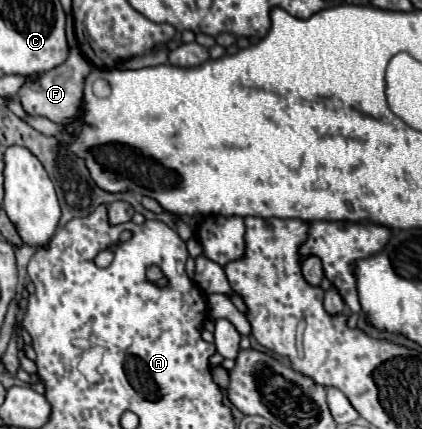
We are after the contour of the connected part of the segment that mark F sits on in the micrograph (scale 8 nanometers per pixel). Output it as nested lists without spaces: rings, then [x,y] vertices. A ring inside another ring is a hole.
[[[74,48],[70,50],[70,56],[62,66],[56,66],[54,70],[48,70],[44,74],[26,76],[26,82],[18,90],[18,100],[22,102],[24,112],[30,116],[44,116],[56,124],[66,124],[74,120],[80,114],[82,86],[90,70],[92,70],[92,64],[80,54],[78,48]]]

